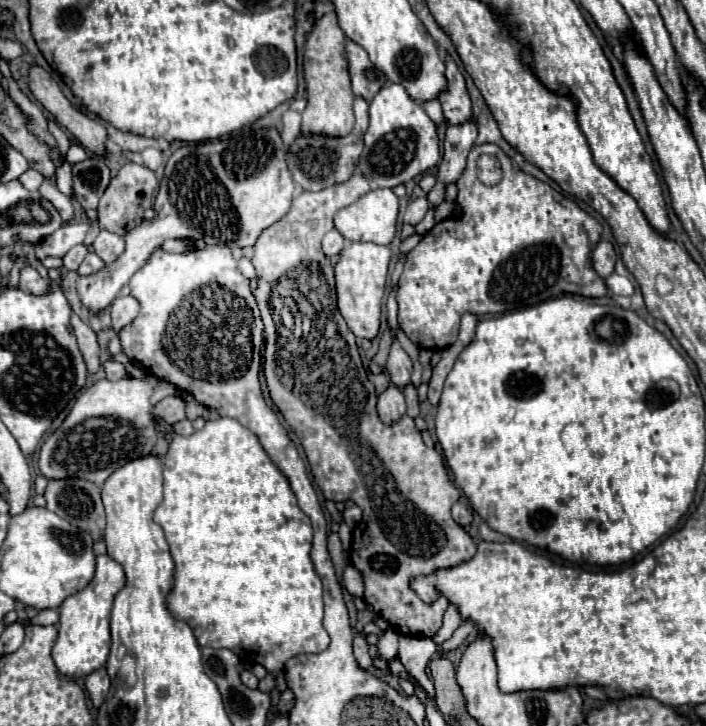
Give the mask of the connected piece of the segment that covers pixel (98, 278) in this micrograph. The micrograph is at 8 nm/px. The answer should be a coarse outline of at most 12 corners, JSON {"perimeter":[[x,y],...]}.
{"perimeter":[[274,128],[170,156],[156,218],[76,280],[110,306],[166,238],[254,246],[290,210]]}

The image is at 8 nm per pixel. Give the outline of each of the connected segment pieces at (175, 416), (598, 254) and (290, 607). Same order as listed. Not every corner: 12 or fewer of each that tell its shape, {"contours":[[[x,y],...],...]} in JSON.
{"contours":[[[168,396],[152,414],[170,424],[186,418],[186,402],[180,396]],[[608,240],[592,252],[594,270],[608,278],[614,272],[616,252]],[[234,418],[174,436],[168,608],[262,664],[322,652],[312,522]]]}

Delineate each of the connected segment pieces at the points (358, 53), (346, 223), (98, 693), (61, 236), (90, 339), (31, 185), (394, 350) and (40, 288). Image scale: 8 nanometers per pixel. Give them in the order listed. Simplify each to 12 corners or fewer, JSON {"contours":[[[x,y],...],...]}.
{"contours":[[[346,42],[354,96],[370,102],[386,76],[364,48]],[[376,188],[334,216],[350,242],[390,244],[398,196]],[[106,668],[86,678],[86,688],[94,706],[100,706],[110,692]],[[90,220],[62,226],[36,244],[36,256],[64,256],[84,244]],[[72,314],[74,334],[88,372],[100,368],[96,332]],[[38,170],[24,172],[20,180],[28,190],[38,190],[44,176]],[[392,342],[386,372],[398,388],[410,384],[412,360]],[[34,268],[20,274],[20,290],[42,296],[50,292],[50,280]]]}

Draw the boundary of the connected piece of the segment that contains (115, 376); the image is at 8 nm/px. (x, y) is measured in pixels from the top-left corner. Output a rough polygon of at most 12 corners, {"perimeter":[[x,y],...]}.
{"perimeter":[[112,360],[104,362],[108,380],[128,376],[124,364]]}

